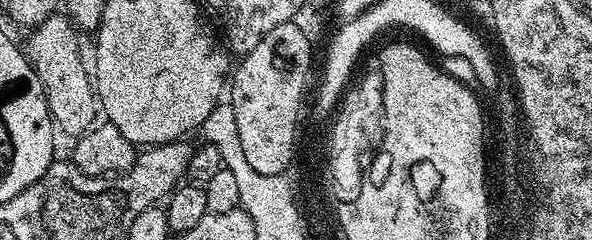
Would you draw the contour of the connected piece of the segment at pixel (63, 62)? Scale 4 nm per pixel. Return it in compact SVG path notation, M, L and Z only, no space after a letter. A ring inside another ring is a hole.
M47 21L35 26L30 40L24 43L24 50L34 66L34 71L42 80L53 99L52 114L59 124L71 127L77 133L86 133L95 126L94 118L100 115L100 99L96 94L96 83L92 71L86 68L86 59L82 56L82 39L79 28L66 23ZM90 75L91 79L90 80ZM94 82L94 83L93 83Z

